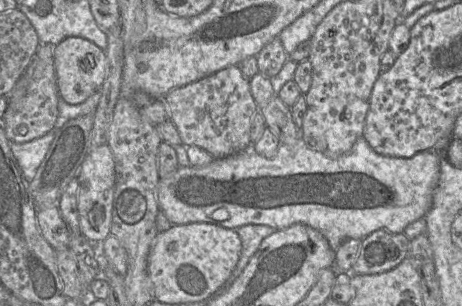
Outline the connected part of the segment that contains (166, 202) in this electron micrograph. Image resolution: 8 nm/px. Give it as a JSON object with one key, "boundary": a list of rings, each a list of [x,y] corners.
{"boundary":[[[299,132],[295,142],[280,144],[272,157],[259,155],[250,148],[214,158],[203,167],[179,166],[169,176],[160,179],[157,200],[161,211],[173,225],[207,222],[237,229],[248,224],[262,224],[281,230],[303,224],[321,233],[336,251],[348,239],[363,240],[380,229],[403,233],[410,223],[424,218],[432,205],[439,175],[440,158],[435,150],[420,152],[411,158],[389,157],[374,151],[363,137],[348,152],[327,156],[308,148]]]}

